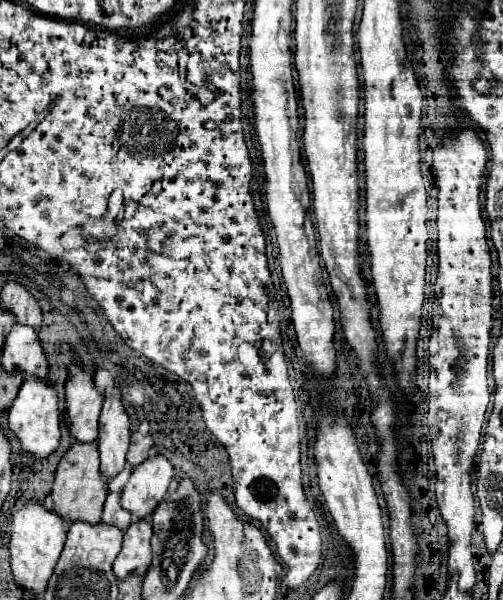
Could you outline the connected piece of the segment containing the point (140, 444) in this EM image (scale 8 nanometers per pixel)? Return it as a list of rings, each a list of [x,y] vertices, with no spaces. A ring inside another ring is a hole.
[[[134,431],[132,433],[132,441],[130,441],[130,449],[128,449],[128,461],[132,465],[138,465],[142,463],[150,451],[152,451],[152,435],[150,433],[140,433],[140,431]]]

